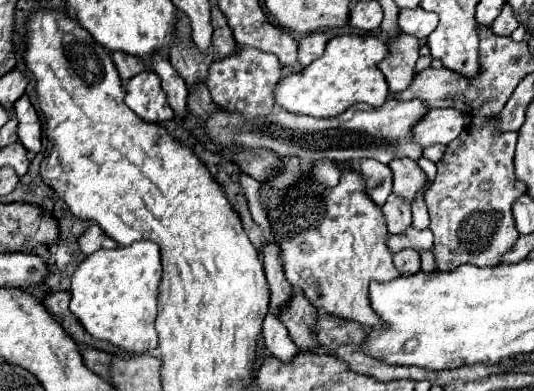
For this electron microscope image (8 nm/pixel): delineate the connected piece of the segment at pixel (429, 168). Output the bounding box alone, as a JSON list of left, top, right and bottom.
[417,158,437,188]

